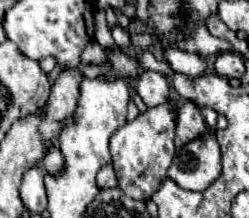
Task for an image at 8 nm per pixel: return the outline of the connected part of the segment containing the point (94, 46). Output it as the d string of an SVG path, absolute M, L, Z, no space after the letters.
M97 41L87 43L87 47L81 53L81 61L83 63L103 63L105 57L107 57L107 53L105 53L105 49Z

